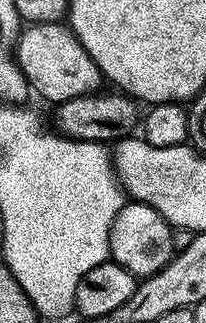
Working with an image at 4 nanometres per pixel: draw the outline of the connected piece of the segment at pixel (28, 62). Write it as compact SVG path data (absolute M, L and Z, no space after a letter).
M61 22L28 25L17 40L16 58L30 89L45 100L60 102L76 96L88 96L103 84L103 77L91 54L87 54L85 47Z

